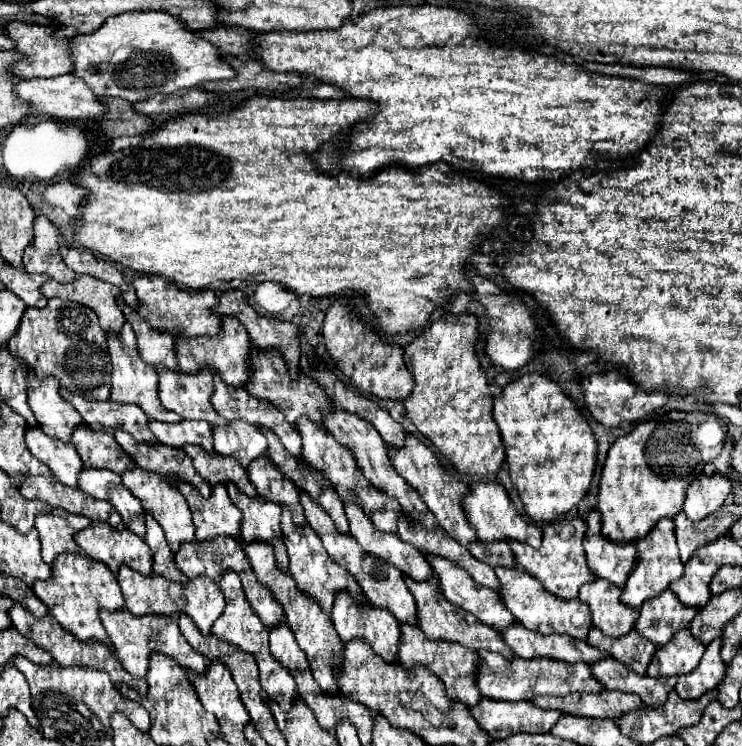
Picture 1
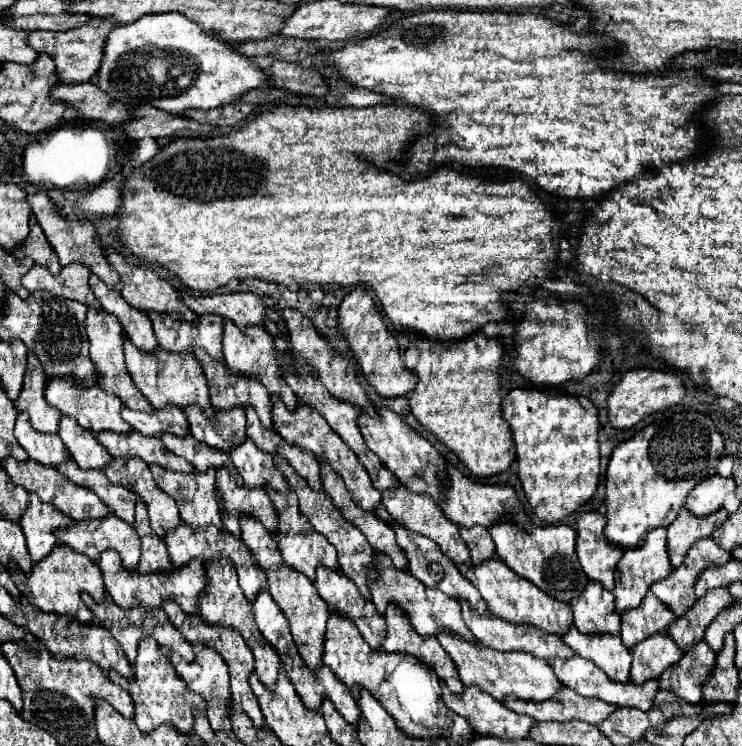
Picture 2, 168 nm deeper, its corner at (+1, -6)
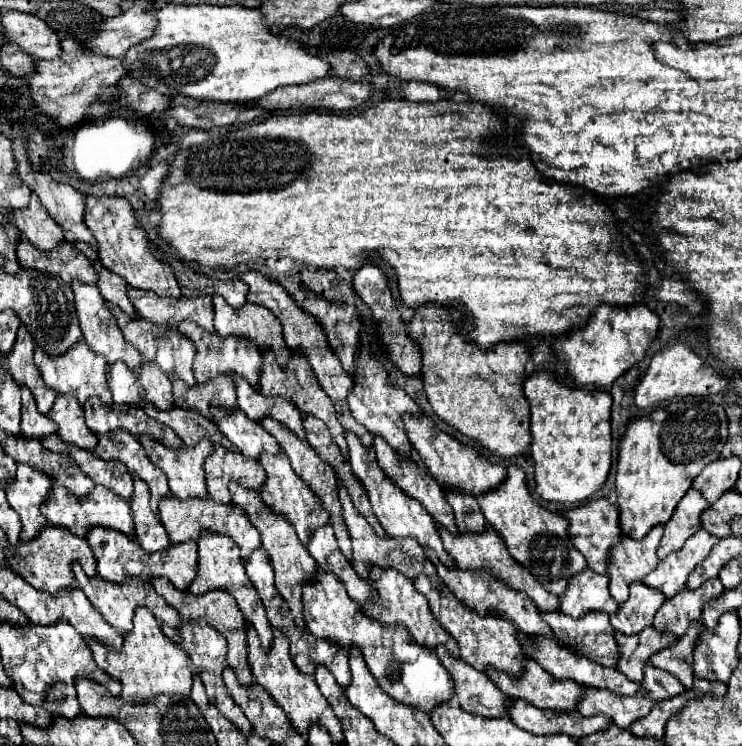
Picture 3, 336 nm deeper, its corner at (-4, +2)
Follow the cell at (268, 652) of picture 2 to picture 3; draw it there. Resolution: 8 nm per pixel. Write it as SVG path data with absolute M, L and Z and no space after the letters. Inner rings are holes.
M203 530L201 538L197 540L197 546L199 546L199 550L197 550L197 576L193 578L193 582L189 584L187 590L191 594L205 594L209 590L225 590L225 592L229 592L237 600L245 620L251 622L251 626L257 630L261 646L265 650L269 650L271 640L273 640L273 630L271 630L271 624L269 624L269 620L265 616L265 608L263 608L263 604L259 600L259 594L253 588L247 572L245 572L245 566L241 562L239 550L237 550L237 544L231 538L227 538L225 534Z

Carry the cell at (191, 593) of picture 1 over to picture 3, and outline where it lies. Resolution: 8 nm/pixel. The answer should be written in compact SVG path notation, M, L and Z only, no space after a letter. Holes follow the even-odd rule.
M93 526L87 532L85 540L93 550L93 556L97 562L97 574L111 582L123 582L127 576L139 576L143 580L149 580L151 576L165 576L175 588L185 590L197 574L197 542L195 540L171 544L167 550L159 550L159 552L145 552L135 538L121 534L117 530L101 528L101 526Z

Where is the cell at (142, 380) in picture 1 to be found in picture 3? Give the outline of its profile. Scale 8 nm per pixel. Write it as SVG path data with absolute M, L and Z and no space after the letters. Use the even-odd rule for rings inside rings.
M79 280L71 282L71 290L75 294L75 310L77 310L77 318L79 318L79 328L83 332L85 342L89 344L89 348L101 356L105 356L105 360L109 364L123 360L127 366L131 366L133 370L137 370L141 366L141 354L137 350L133 350L133 346L129 342L125 342L121 330L117 330L117 322L115 318L109 314L109 310L105 310L105 298L99 294L95 284L85 284Z

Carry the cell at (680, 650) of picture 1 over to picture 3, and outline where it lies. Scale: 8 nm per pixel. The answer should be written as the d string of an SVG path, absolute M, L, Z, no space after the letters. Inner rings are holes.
M645 628L633 636L615 632L615 640L621 654L617 670L621 670L631 682L641 682L643 666L649 662L649 658L675 642L673 634L659 634L653 628Z

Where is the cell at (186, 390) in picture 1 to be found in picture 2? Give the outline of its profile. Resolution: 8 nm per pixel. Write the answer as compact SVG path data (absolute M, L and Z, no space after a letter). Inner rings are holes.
M126 338L124 354L126 354L128 372L132 374L134 384L150 400L150 404L154 408L162 410L166 406L176 406L176 408L184 410L188 406L198 406L206 418L216 416L216 410L212 408L210 398L208 398L208 384L206 384L206 378L202 374L202 366L192 356L190 350L184 352L184 354L172 354L168 350L156 348L154 352L146 354L146 352L138 350L136 346L132 346L132 342Z

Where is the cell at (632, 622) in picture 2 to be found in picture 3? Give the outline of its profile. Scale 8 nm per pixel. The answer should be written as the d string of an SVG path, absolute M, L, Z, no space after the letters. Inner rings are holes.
M631 582L629 586L631 594L619 610L609 616L609 622L615 630L623 634L637 634L643 628L651 626L655 612L665 602L665 596L657 590L649 590L643 586L643 582Z

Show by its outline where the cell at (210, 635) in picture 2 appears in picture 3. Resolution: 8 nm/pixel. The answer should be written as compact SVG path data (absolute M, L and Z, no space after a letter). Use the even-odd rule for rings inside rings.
M151 578L149 580L151 586L155 588L155 592L159 596L163 596L179 614L183 620L191 620L191 616L205 616L205 620L215 628L219 630L225 638L227 638L227 644L229 644L229 652L227 652L227 664L235 670L237 678L243 682L243 684L251 684L253 682L253 674L249 670L249 664L247 664L247 636L245 636L245 618L237 606L237 602L233 602L233 598L229 598L229 594L225 594L225 590L211 590L211 592L205 592L201 596L195 596L195 594L189 594L189 590L177 590L175 586L169 586L169 580L165 578Z

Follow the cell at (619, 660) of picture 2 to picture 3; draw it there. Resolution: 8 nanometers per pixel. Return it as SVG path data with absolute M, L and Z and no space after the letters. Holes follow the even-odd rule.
M561 612L539 614L565 646L577 650L577 654L585 654L585 658L591 658L601 666L615 666L617 642L613 638L613 628L609 626L609 614L589 612L581 618L569 618Z

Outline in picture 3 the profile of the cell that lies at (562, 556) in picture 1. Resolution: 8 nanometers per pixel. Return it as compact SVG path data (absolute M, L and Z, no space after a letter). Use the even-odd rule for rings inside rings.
M509 466L507 476L501 482L501 486L497 486L497 490L493 488L481 494L477 500L487 524L499 532L511 556L523 568L527 568L547 592L557 594L557 596L563 594L567 580L573 574L579 574L581 570L587 568L585 558L581 558L581 552L577 552L573 542L569 542L569 534L567 534L569 522L565 522L563 516L549 512L547 508L541 508L533 500L525 484L525 472L519 466Z

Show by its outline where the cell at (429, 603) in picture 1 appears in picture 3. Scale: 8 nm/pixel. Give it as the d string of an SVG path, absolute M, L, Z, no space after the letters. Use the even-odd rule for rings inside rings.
M337 478L337 490L339 490L339 500L341 500L341 506L343 506L343 520L347 524L347 530L349 530L349 536L351 536L351 546L353 546L353 554L351 554L351 564L355 568L355 572L367 580L369 576L369 568L371 566L379 566L379 568L395 568L399 570L401 574L405 574L407 578L417 578L419 574L427 574L433 582L433 586L439 586L441 580L437 578L437 572L435 572L435 566L425 558L425 552L423 548L413 542L413 538L379 538L373 528L369 526L369 522L365 522L365 518L361 514L357 514L357 508L353 506L345 486L341 484L341 480Z

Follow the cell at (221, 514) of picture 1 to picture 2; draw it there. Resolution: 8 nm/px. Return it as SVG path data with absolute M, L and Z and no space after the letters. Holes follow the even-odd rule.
M150 466L150 470L152 470L154 482L160 486L160 490L164 490L174 500L178 500L180 518L182 518L184 524L192 526L194 530L206 528L206 526L216 526L218 530L224 528L224 522L222 522L224 508L220 506L220 500L218 500L218 486L216 486L214 470L208 470L206 474L200 474L200 472L196 472L196 474L170 472L170 470L164 470L160 466Z

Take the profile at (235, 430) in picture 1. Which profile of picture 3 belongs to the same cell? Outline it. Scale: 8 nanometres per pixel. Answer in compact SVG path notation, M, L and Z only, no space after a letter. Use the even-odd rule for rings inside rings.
M217 376L205 384L195 384L193 388L185 386L185 382L181 382L179 378L171 378L171 382L175 406L179 408L199 410L209 420L211 420L209 404L225 406L227 410L235 408L235 386L229 376Z

